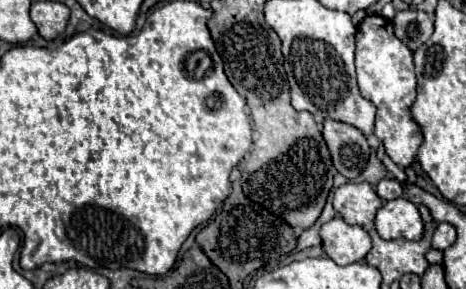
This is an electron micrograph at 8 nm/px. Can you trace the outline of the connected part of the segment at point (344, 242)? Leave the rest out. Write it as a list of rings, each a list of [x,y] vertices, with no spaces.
[[[341,216],[323,224],[321,240],[325,254],[337,264],[359,262],[371,250],[371,236],[361,226],[347,224]]]

